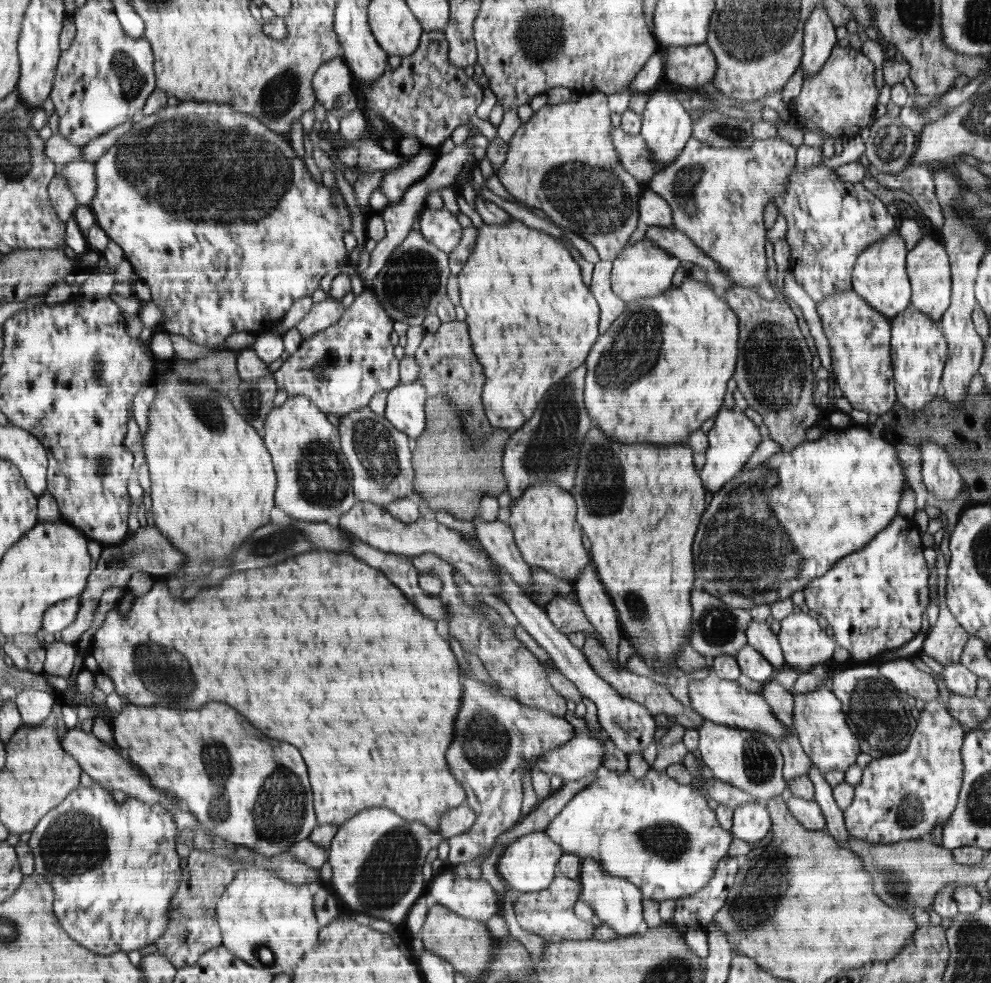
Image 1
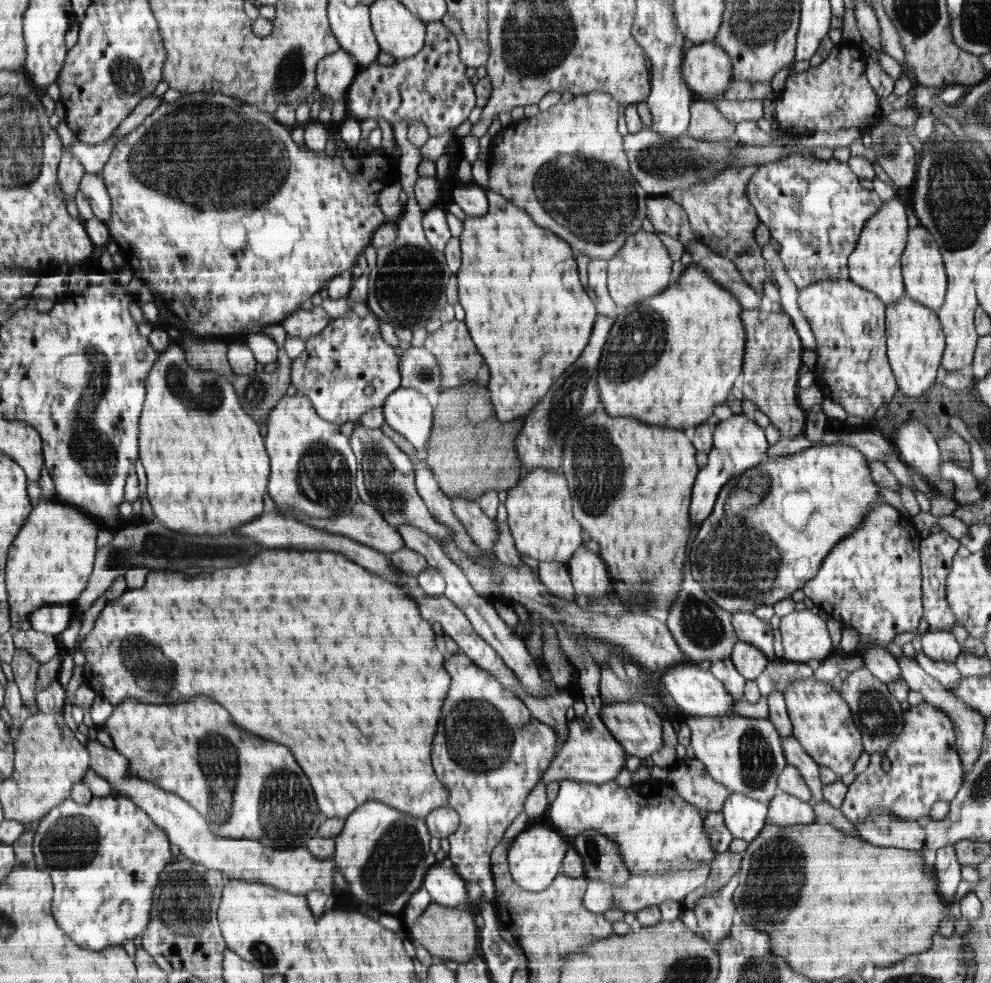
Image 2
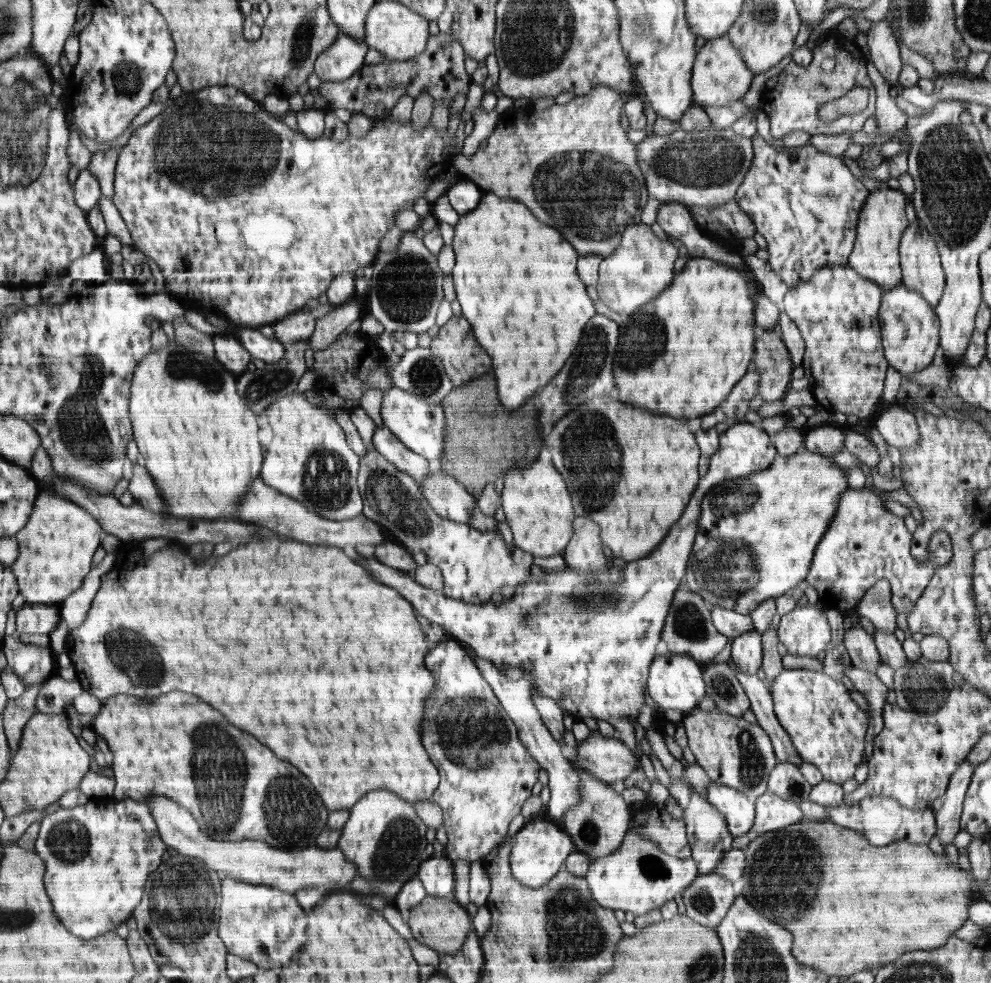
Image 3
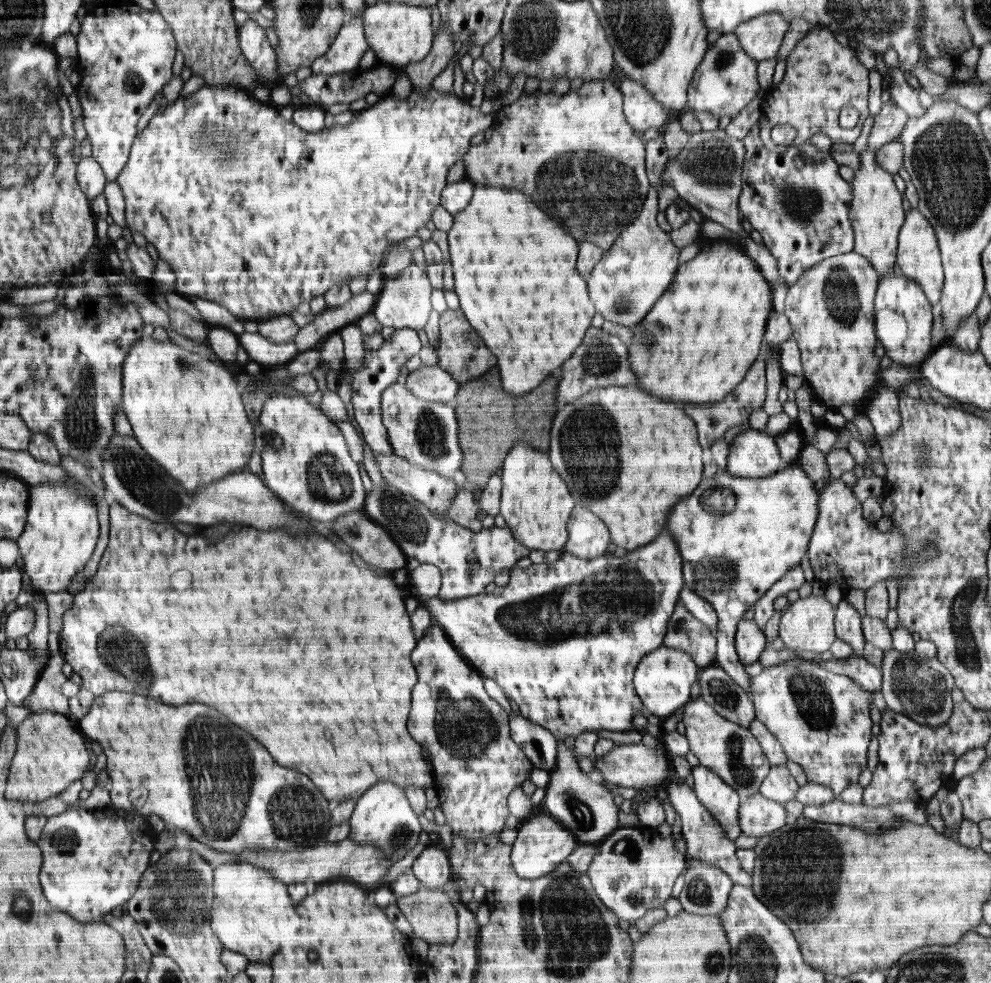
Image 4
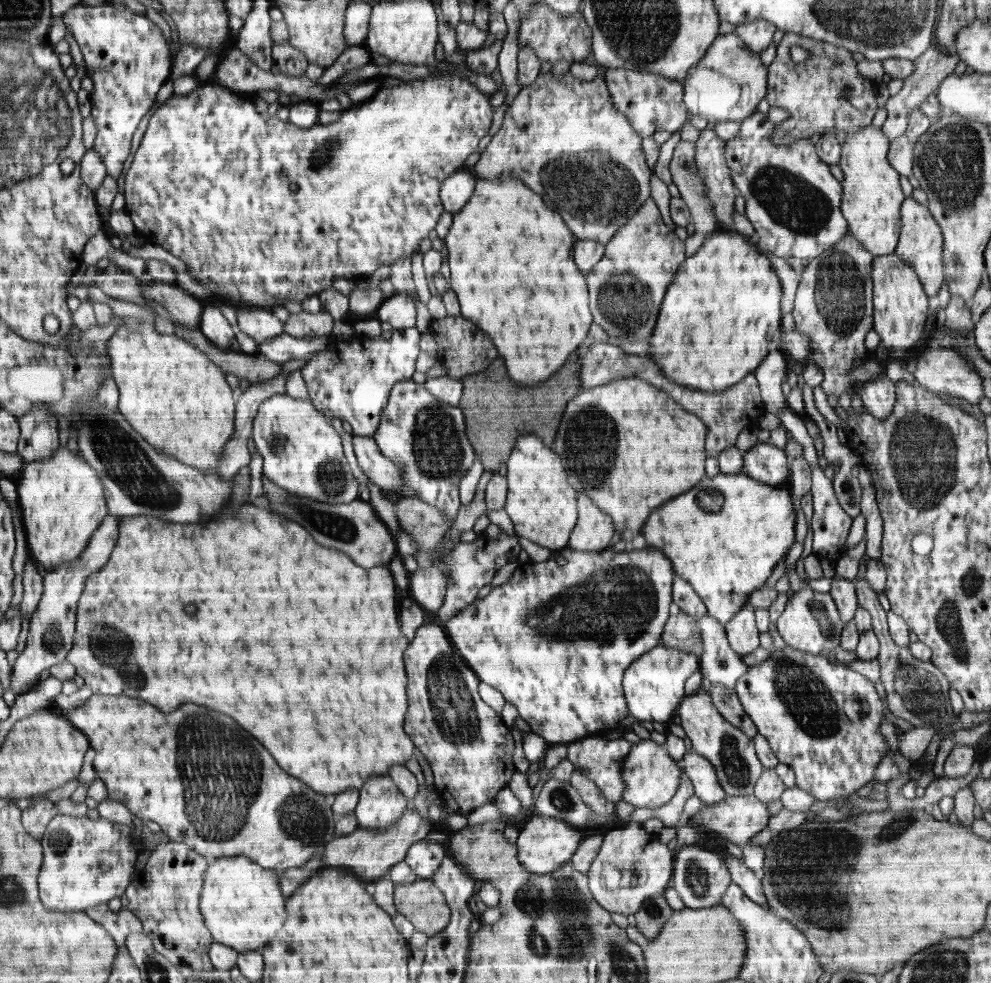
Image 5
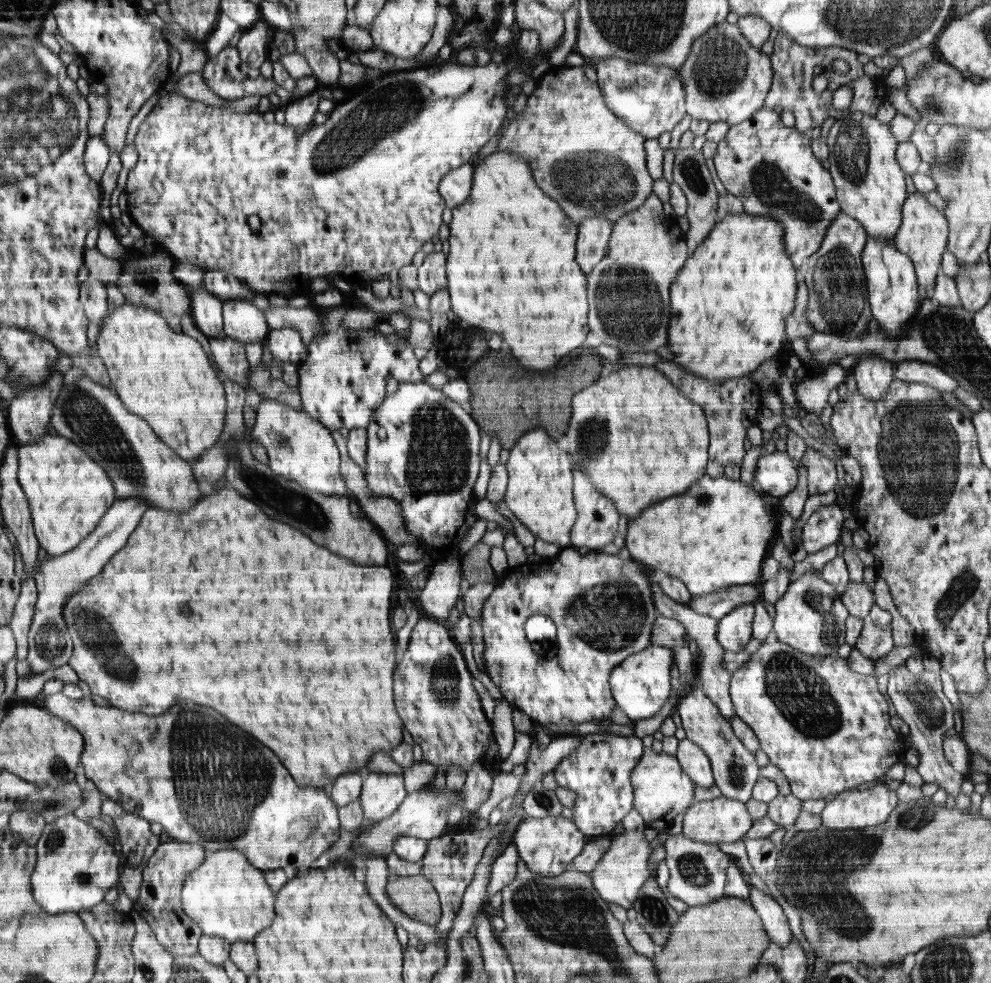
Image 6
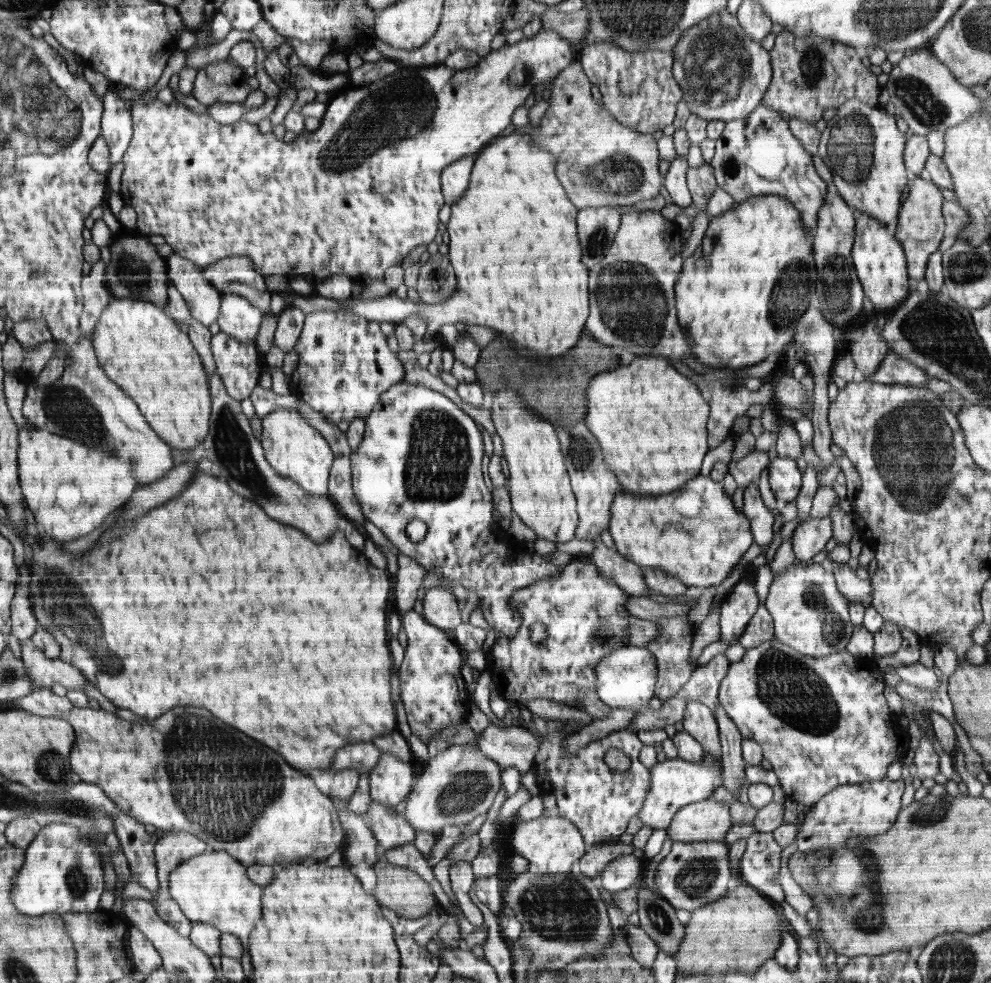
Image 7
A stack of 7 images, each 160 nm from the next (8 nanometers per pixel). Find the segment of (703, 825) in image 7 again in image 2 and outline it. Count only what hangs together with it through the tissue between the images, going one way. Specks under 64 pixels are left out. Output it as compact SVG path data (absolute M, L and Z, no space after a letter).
M779 792L769 800L767 807L767 823L776 826L792 826L793 824L812 824L816 822L810 802L804 802L791 794Z

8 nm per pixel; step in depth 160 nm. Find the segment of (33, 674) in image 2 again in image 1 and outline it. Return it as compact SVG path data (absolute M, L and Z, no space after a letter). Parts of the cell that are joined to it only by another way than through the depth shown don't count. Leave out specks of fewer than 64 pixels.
M22 690L15 699L24 726L37 725L46 720L54 702L54 694L34 690Z

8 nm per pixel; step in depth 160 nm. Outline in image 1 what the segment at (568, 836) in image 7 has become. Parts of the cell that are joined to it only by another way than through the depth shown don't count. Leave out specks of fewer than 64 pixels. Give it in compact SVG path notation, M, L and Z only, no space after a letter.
M544 831L519 836L503 849L497 864L498 875L504 880L506 888L510 885L517 892L537 894L549 888L554 880L554 874L557 874L556 864L561 860L562 849Z

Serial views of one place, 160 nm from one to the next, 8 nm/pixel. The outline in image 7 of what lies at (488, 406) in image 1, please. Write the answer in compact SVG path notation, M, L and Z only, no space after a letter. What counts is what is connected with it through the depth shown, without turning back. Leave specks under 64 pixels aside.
M514 132L498 137L482 152L476 154L470 186L464 196L451 206L447 224L449 232L449 261L456 270L457 287L454 294L440 304L402 300L391 293L386 297L354 299L340 302L345 310L355 312L366 320L392 322L398 325L411 315L426 321L422 340L430 342L442 324L465 322L472 326L487 326L502 330L522 346L548 356L564 355L579 342L588 318L588 268L582 262L582 250L576 234L576 208L568 200L562 184L556 178L557 158L538 148L527 133Z

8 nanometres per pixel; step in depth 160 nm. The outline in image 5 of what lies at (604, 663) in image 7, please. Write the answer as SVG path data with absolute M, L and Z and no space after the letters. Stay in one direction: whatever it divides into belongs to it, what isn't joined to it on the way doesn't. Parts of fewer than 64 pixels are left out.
M660 644L645 652L623 674L622 686L630 716L641 723L662 722L668 725L686 696L684 682L698 669L699 658L683 650L667 648Z

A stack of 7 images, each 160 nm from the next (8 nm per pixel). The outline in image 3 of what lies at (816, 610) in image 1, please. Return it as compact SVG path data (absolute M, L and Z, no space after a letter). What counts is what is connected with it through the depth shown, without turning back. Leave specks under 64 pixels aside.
M850 486L847 494L842 494L840 504L836 508L836 516L830 522L826 532L816 545L811 565L807 577L805 578L812 588L816 589L818 595L818 605L822 610L835 608L843 616L855 614L856 607L864 593L872 588L879 580L887 580L891 586L891 601L897 614L911 611L912 605L924 592L926 585L930 582L932 575L943 564L946 564L953 555L951 540L948 533L936 531L929 540L928 552L924 556L929 557L929 561L919 563L912 556L913 534L904 525L903 518L894 516L886 510L885 499L878 497L876 493L867 488L856 490Z

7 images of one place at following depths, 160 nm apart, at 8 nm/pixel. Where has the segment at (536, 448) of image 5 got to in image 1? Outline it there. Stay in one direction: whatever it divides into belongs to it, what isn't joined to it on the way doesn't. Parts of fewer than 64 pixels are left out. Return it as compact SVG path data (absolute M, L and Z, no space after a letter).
M555 482L530 485L511 508L509 525L522 558L550 574L572 583L587 566L588 552L582 546L582 530L576 522L576 502L568 490Z

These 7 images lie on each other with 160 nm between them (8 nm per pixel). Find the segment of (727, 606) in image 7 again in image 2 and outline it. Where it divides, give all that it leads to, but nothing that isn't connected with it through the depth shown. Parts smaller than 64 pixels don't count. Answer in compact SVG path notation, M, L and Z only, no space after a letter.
M741 641L734 646L729 659L746 680L755 680L764 672L764 668L768 666L769 662L762 650Z

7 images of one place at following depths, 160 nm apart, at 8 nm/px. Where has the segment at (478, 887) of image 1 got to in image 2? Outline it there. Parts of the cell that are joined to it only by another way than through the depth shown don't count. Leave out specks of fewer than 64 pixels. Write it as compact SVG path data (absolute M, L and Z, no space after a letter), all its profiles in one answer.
M447 856L442 862L433 861L432 870L428 872L423 888L436 904L450 908L475 908L475 902L471 902L468 897L466 883Z

